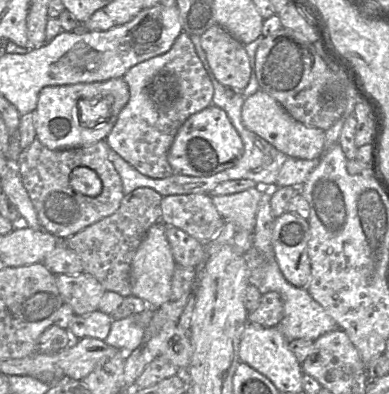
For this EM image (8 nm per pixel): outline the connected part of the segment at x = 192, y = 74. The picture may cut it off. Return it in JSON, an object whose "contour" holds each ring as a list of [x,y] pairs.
{"contour":[[[184,31],[168,52],[131,67],[123,78],[129,87],[129,101],[106,142],[140,173],[166,178],[174,173],[168,153],[178,130],[190,116],[212,104],[214,86]]]}

